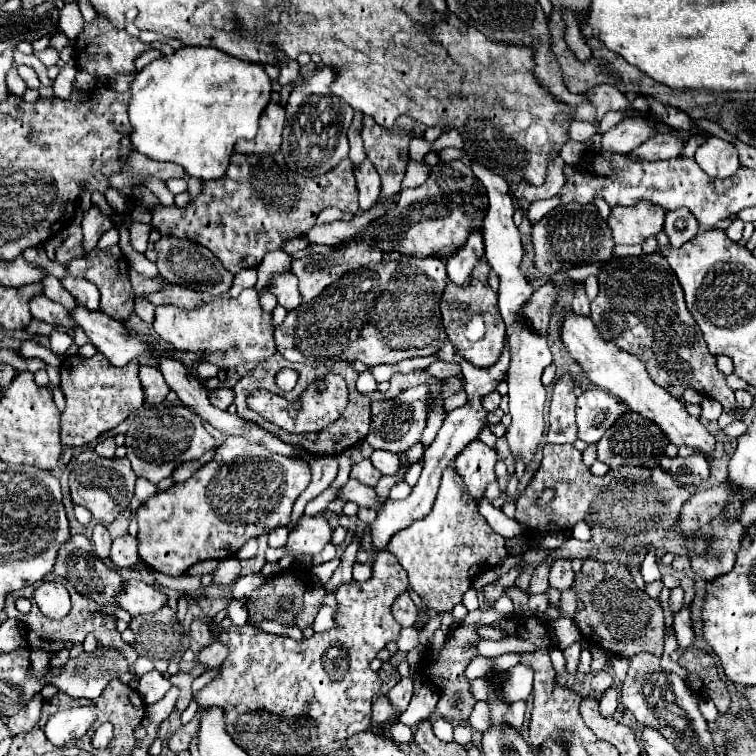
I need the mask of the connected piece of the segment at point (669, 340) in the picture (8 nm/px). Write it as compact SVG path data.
M661 253L615 259L597 279L599 295L591 303L591 321L603 339L639 357L647 365L651 379L673 397L681 399L683 391L691 387L719 401L725 409L717 421L721 429L743 420L747 409L737 405L733 389L727 387L725 375L717 369L715 357L709 353L695 319L685 307L681 285Z

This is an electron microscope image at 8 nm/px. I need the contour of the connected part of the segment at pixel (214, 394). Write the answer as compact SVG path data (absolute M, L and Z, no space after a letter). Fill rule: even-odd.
M219 387L219 389L211 391L209 397L211 397L211 401L213 401L219 409L227 409L227 407L233 403L235 393L233 393L233 389L229 389L229 387Z

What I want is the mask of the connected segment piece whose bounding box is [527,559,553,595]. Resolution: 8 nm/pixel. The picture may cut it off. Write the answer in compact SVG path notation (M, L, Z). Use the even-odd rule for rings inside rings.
M547 559L543 565L539 565L533 575L531 575L531 581L529 581L529 587L527 587L527 595L537 595L537 593L543 593L549 589L549 567L553 565L553 559Z

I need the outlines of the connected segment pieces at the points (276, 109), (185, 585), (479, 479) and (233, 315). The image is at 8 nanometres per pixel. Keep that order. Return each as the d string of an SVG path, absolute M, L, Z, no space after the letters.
M271 99L259 119L259 133L253 139L239 139L235 145L235 151L275 153L281 147L283 125L285 125L285 107Z
M153 571L157 583L161 583L163 587L169 587L169 589L175 589L175 591L181 591L181 593L195 593L199 591L201 587L201 577L187 577L187 575L181 575L181 577L167 577L163 573L157 573Z
M479 439L471 441L471 445L467 445L467 449L455 459L455 471L465 481L473 499L481 499L487 485L497 479L495 463L497 453Z
M245 289L237 299L217 297L215 301L209 301L203 307L191 311L175 309L169 305L157 307L153 329L163 341L173 345L173 349L193 353L205 351L207 357L211 357L211 363L215 357L223 357L223 353L227 353L227 371L237 369L247 361L265 361L277 353L271 313L265 313L261 309L259 293L255 289Z

